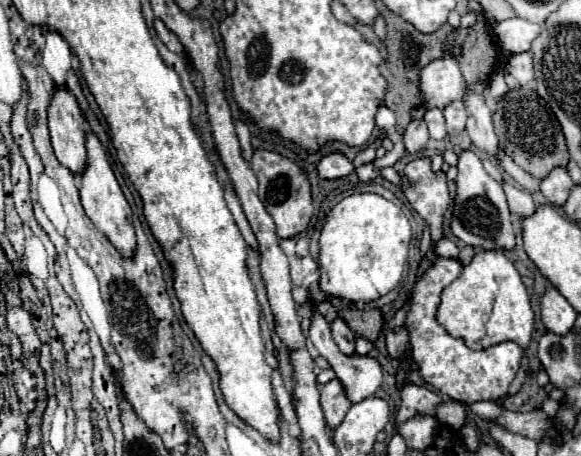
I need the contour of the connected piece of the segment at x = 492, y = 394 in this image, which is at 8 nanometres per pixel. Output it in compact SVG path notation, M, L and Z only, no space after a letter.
M437 258L435 266L419 278L411 290L411 310L407 314L405 326L411 332L411 354L417 362L419 376L441 394L447 394L451 400L471 406L479 400L499 400L509 396L509 386L517 376L521 366L523 348L515 342L501 342L485 350L469 350L463 340L453 338L435 318L441 304L441 292L453 280L459 278L463 266L453 258Z

